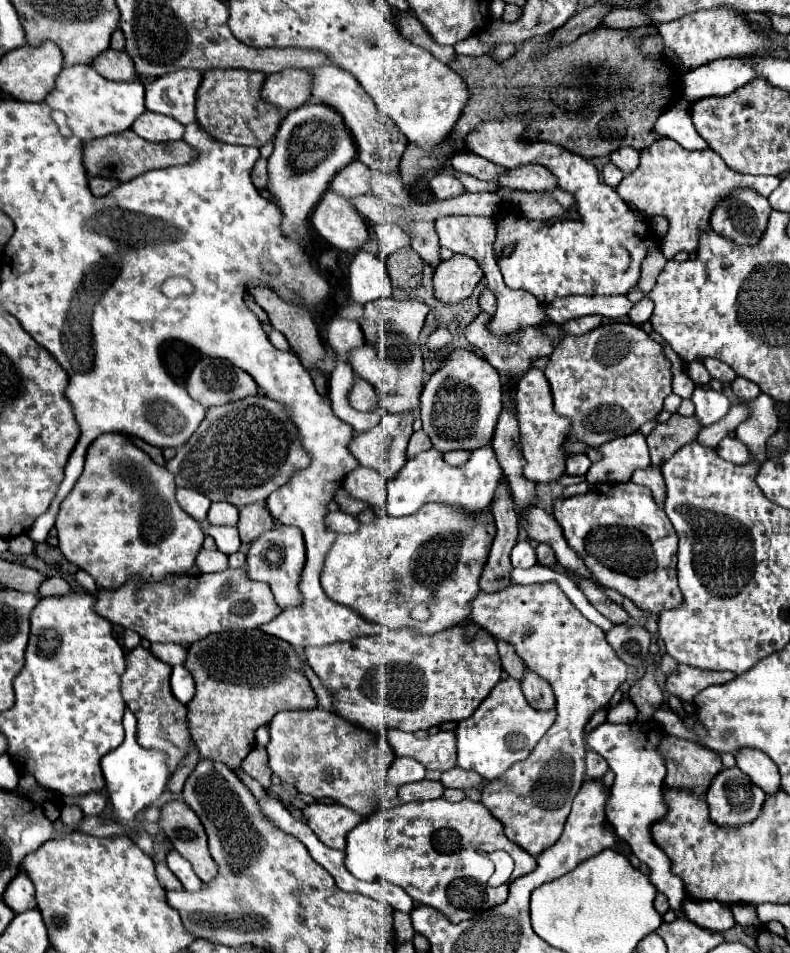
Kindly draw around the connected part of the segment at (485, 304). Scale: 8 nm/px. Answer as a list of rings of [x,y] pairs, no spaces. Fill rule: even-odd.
[[[484,289],[484,293],[480,295],[480,309],[482,309],[484,313],[492,315],[494,307],[496,307],[496,297],[494,297],[494,295],[492,295],[488,289]]]

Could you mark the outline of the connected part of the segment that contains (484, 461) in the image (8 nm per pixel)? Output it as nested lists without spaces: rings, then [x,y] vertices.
[[[480,447],[470,453],[470,459],[460,465],[452,467],[444,461],[442,453],[436,449],[418,453],[414,459],[410,459],[394,479],[384,479],[388,481],[388,497],[386,497],[386,513],[392,517],[404,517],[416,513],[424,503],[428,501],[440,501],[440,503],[450,503],[454,507],[460,507],[464,511],[486,511],[492,503],[492,497],[496,489],[504,483],[504,473],[496,461],[494,449]]]

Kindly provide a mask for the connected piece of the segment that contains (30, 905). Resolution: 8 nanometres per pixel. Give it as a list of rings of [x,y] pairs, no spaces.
[[[20,873],[20,875],[16,875],[16,879],[12,879],[12,883],[8,885],[8,889],[4,893],[4,903],[14,913],[24,913],[24,911],[36,909],[34,887],[32,887],[32,881],[28,879],[28,875]]]

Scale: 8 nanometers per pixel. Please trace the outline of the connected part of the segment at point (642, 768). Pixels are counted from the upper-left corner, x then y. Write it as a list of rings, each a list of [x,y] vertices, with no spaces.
[[[634,722],[632,725],[602,723],[588,735],[588,747],[600,753],[614,771],[612,797],[606,803],[606,819],[616,829],[618,837],[630,845],[632,853],[650,869],[650,883],[656,887],[656,891],[667,897],[672,910],[678,911],[686,897],[684,885],[676,875],[672,875],[670,859],[658,851],[650,837],[650,825],[666,813],[666,805],[662,801],[666,767],[664,759],[656,751],[660,739],[665,736],[665,732],[660,730],[663,729],[654,722]]]

